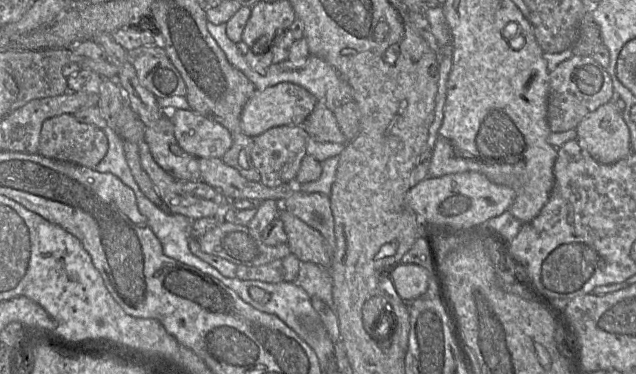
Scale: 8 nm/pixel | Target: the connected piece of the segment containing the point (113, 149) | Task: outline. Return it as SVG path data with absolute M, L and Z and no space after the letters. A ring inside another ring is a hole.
M108 126L103 130L108 138L108 151L95 170L101 173L112 173L136 194L137 183L126 161L124 140Z

